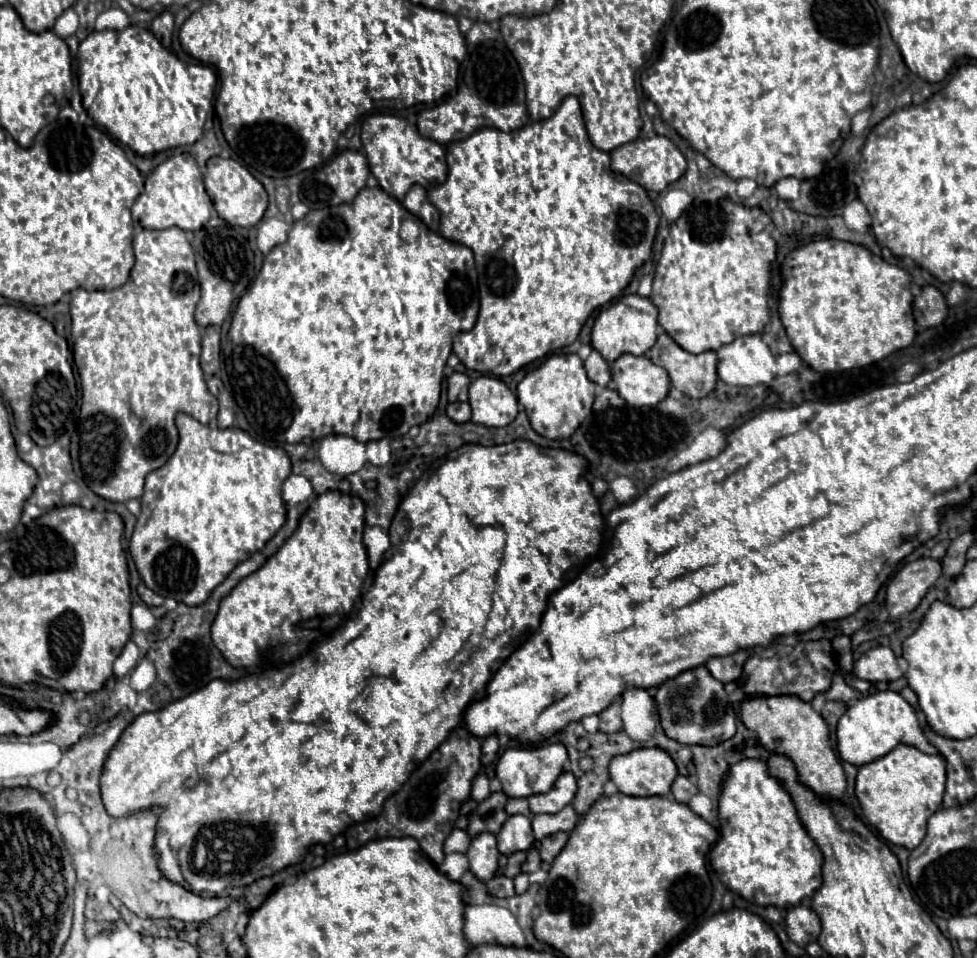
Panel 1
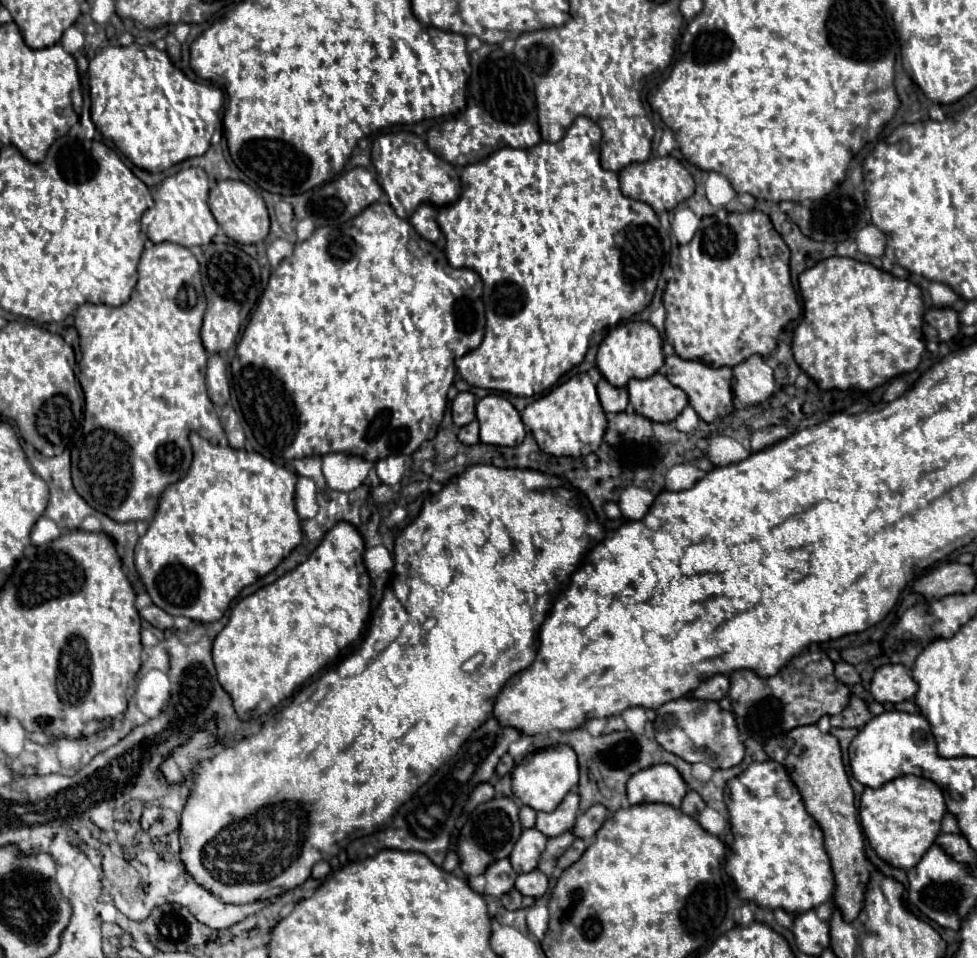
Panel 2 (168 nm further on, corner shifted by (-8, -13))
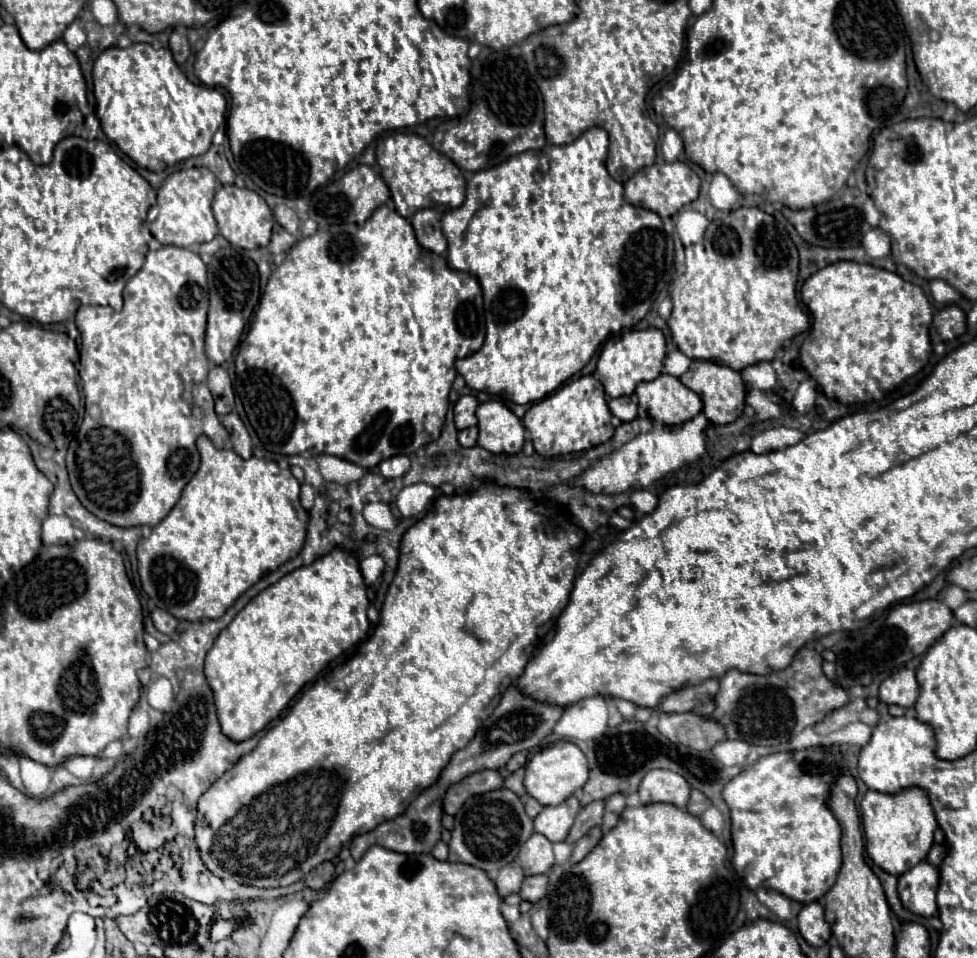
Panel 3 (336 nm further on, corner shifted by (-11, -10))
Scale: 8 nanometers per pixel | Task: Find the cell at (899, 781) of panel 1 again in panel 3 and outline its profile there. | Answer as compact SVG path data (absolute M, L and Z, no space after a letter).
M910 787L900 791L898 795L868 791L860 803L860 809L866 837L866 853L874 861L874 865L890 875L902 875L904 871L926 859L938 823L934 819L928 795L922 789Z

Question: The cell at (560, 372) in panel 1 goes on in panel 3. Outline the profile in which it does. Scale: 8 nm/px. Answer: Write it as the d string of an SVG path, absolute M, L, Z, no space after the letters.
M594 375L570 381L562 385L554 395L548 395L546 399L534 403L524 415L522 423L530 431L536 453L542 457L552 457L552 453L566 455L586 451L608 441L614 435L612 413L606 403L606 393L602 383Z

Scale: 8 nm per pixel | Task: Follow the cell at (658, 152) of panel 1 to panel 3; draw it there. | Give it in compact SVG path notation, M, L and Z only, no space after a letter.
M674 161L674 163L664 163L664 165L656 163L656 165L650 165L650 167L644 167L642 171L638 171L624 185L624 199L634 207L654 211L664 219L664 217L672 217L678 209L692 203L698 197L698 191L700 191L698 175L686 163Z

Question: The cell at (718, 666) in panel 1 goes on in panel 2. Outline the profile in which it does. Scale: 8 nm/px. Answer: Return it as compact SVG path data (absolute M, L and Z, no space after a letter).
M715 674L707 678L707 682L701 682L701 686L691 694L695 698L707 698L707 700L721 700L729 692L729 676Z

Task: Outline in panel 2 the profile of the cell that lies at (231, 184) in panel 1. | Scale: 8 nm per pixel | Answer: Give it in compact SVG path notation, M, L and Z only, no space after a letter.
M219 180L209 192L209 208L223 232L239 244L257 244L269 234L269 212L263 198L241 180Z

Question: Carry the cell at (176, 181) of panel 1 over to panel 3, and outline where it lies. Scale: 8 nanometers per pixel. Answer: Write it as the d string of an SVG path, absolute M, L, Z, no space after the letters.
M206 167L182 169L166 177L157 190L157 204L150 208L146 224L162 245L190 247L196 243L212 241L218 233L216 219L212 215L212 199L216 193L216 177Z

